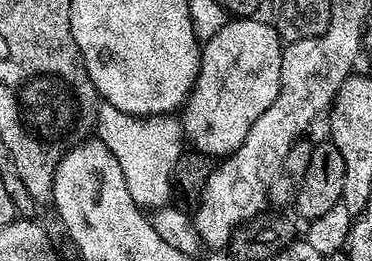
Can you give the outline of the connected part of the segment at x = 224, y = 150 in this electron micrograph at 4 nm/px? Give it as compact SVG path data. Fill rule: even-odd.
M233 18L200 49L198 78L181 110L181 123L192 147L212 158L225 158L245 140L250 126L273 104L280 92L280 68L283 40L278 29L260 18Z

